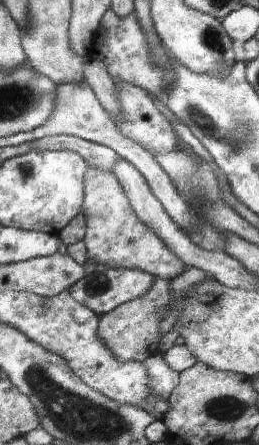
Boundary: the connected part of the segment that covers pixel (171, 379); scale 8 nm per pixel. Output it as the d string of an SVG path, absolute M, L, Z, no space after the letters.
M154 353L142 361L149 377L149 389L153 395L168 399L179 381L180 373L173 370L165 361L164 353Z

